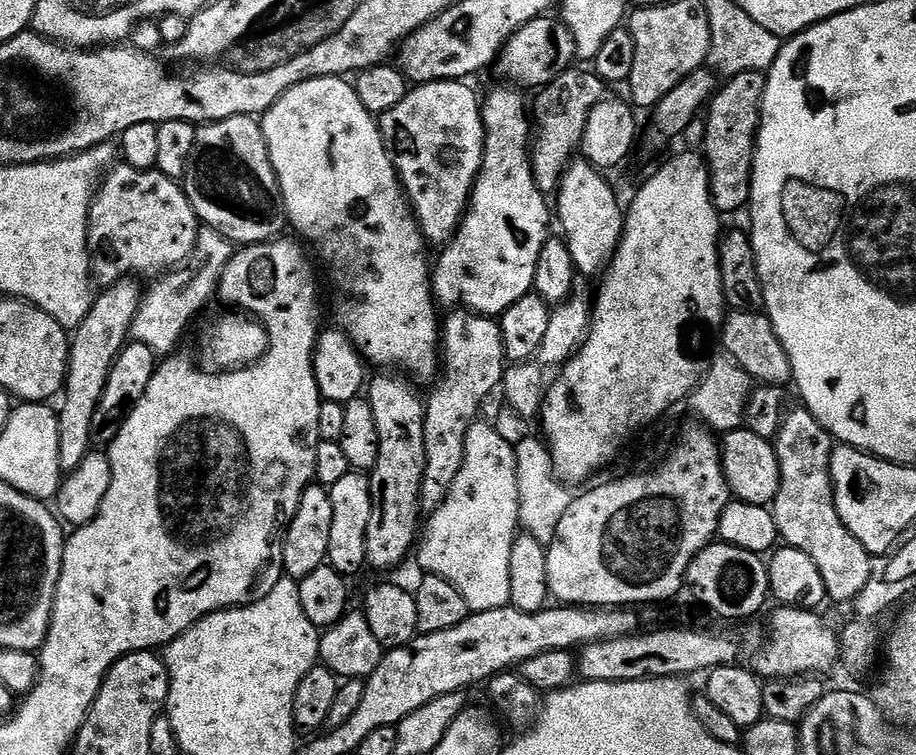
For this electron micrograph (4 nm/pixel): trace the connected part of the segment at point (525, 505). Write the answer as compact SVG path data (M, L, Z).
M539 435L516 440L516 461L518 462L518 494L520 495L520 528L527 535L538 538L545 546L552 543L558 534L558 522L570 510L574 496L569 485L561 480L552 461L552 451Z

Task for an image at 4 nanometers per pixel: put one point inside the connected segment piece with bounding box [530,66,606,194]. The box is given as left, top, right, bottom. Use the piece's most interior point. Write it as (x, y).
(560, 115)

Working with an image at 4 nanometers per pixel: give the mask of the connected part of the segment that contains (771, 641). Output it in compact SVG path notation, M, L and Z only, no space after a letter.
M780 606L772 616L772 633L768 636L768 645L764 653L757 658L754 668L761 677L783 678L785 676L811 676L825 674L832 667L837 667L840 660L840 641L837 633L816 616L815 611L807 608L789 608Z

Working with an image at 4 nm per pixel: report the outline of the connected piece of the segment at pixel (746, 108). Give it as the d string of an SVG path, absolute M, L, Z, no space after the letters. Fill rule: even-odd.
M763 72L727 77L708 101L702 155L708 166L712 201L721 214L747 209L752 199L752 163L756 157L756 134L760 131L760 107L767 81Z

